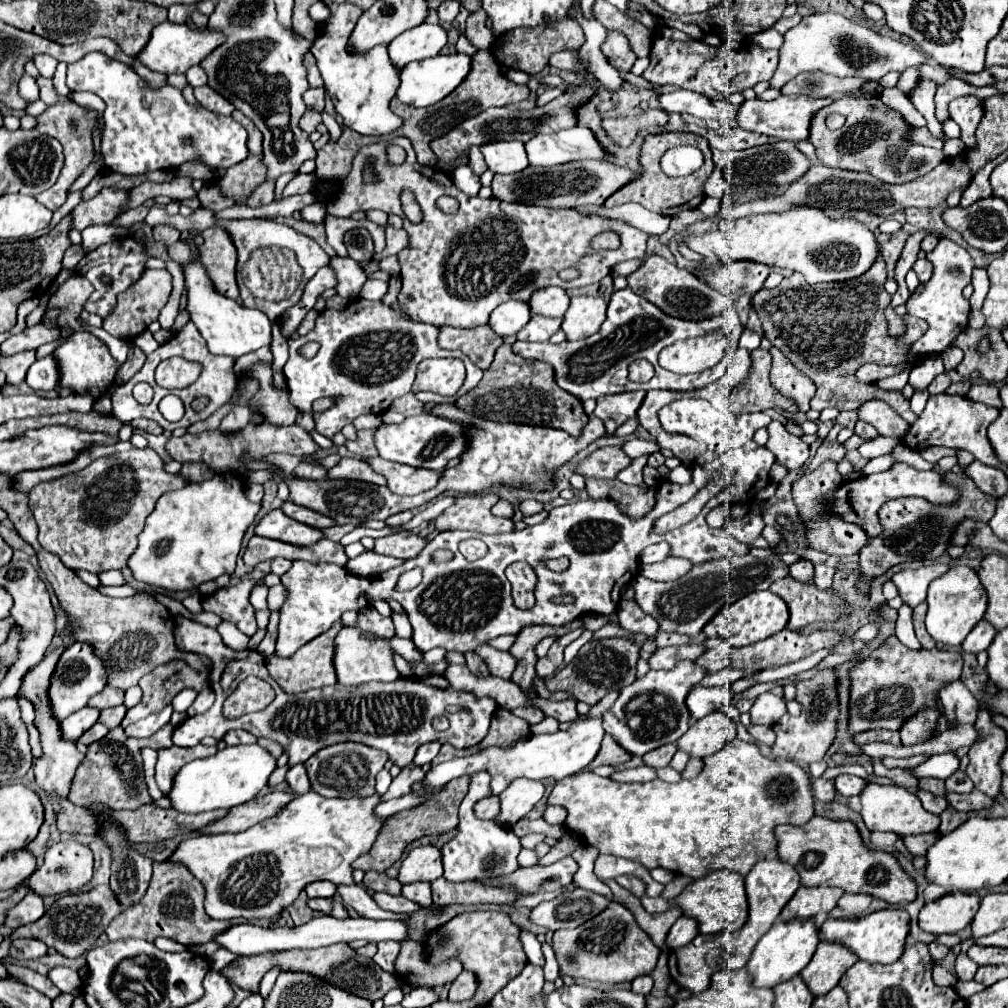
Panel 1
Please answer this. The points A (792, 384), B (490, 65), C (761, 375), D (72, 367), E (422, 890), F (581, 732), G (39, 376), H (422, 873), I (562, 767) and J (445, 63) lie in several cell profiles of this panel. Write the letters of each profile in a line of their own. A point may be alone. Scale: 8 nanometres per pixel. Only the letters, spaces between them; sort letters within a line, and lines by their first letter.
A
B
C
D
E
F I
G
H
J

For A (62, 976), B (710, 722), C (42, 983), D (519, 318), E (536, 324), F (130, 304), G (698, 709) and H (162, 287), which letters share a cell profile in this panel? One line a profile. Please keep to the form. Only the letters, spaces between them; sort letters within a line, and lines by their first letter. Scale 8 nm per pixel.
A
B
C
D
E
F H
G

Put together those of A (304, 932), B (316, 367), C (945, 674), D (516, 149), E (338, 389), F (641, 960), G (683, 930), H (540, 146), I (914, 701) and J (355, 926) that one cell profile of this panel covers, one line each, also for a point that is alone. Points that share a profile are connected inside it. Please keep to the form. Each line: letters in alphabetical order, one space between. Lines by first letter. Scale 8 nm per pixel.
A J
B E
C I
D
F
G
H

